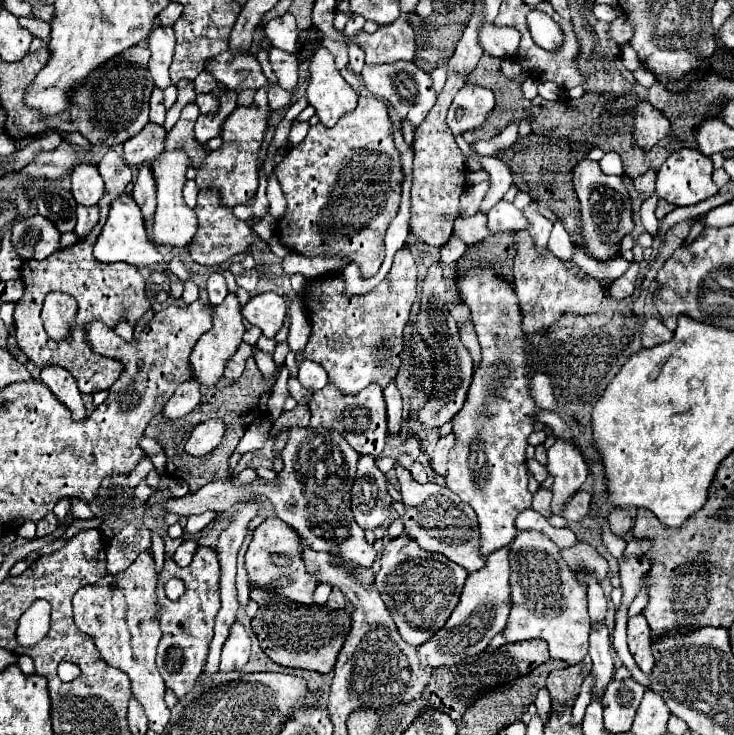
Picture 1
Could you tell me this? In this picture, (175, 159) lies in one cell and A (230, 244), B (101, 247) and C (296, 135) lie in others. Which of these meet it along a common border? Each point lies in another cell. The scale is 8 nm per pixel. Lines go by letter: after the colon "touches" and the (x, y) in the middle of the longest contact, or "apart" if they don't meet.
A: touches (196, 229)
B: touches (151, 240)
C: apart

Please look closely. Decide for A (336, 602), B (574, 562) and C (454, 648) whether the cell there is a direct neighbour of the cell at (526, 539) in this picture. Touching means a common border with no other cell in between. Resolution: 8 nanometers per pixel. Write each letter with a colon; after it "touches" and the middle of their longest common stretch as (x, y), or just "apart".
A: apart
B: touches (571, 570)
C: touches (509, 588)

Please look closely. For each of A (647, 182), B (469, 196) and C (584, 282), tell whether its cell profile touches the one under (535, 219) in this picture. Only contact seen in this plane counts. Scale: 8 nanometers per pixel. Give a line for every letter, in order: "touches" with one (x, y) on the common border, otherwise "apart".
A: apart
B: apart
C: touches (534, 242)

